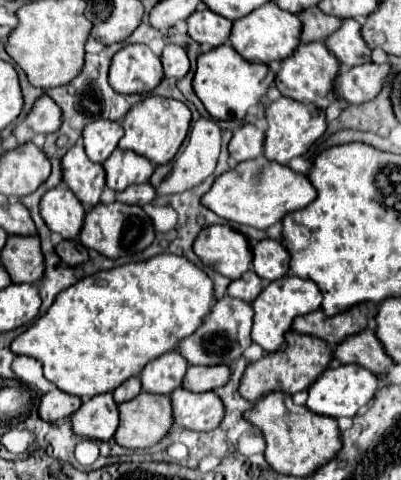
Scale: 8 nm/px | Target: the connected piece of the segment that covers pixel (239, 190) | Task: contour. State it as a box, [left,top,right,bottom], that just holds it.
[202,156,316,230]

